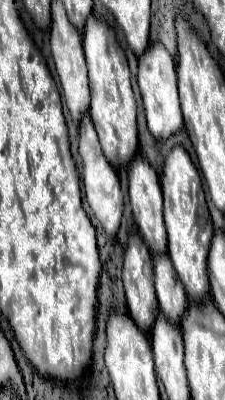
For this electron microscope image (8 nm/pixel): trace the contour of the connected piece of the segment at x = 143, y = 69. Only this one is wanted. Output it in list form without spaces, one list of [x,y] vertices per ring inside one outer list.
[[[151,43],[145,55],[139,59],[139,73],[137,83],[141,89],[145,113],[147,113],[147,125],[155,139],[165,139],[179,129],[183,129],[183,115],[179,105],[179,93],[177,93],[177,75],[175,75],[175,61],[163,47],[163,43]]]

